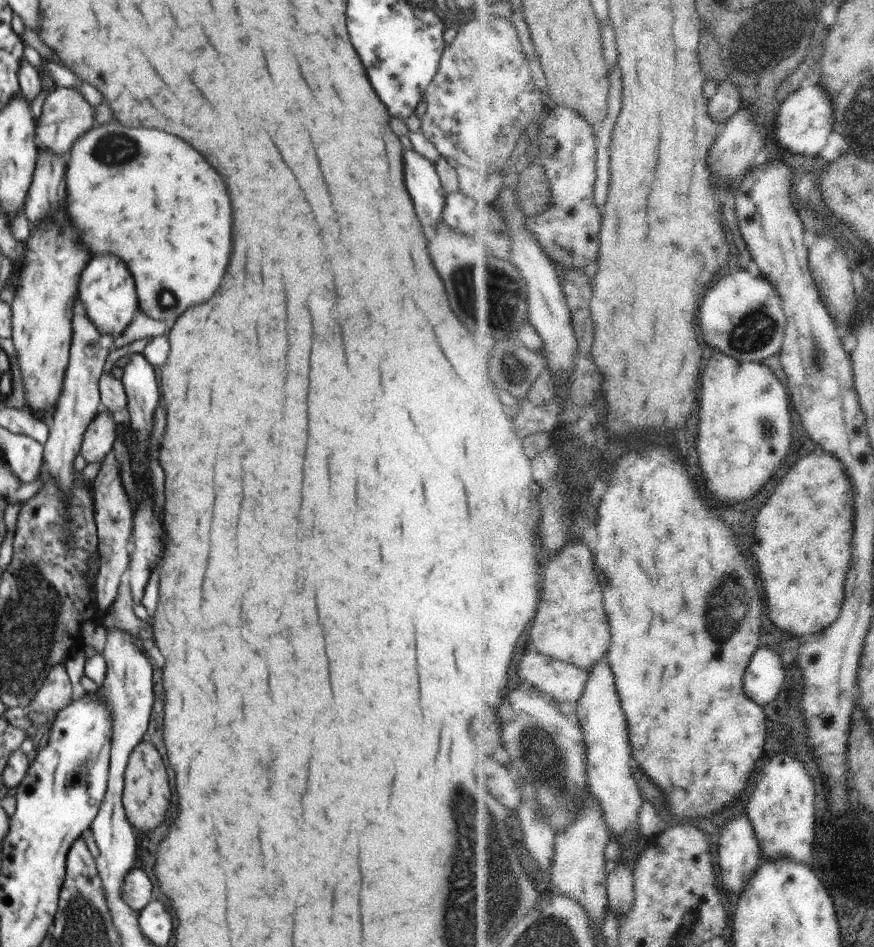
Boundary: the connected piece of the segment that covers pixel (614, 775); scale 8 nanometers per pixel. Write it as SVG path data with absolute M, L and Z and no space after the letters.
M602 662L598 668L592 670L592 677L588 684L586 695L579 703L576 716L581 728L585 731L589 753L589 784L590 790L595 794L605 810L613 835L616 835L623 843L623 855L616 861L622 861L635 866L641 853L645 850L639 846L639 838L644 837L640 833L640 810L644 806L644 796L638 786L638 780L634 776L634 764L632 758L632 744L630 744L630 728L624 704L618 694L616 676L608 662Z

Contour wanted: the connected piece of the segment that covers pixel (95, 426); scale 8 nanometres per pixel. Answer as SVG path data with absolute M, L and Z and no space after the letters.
M104 408L92 420L81 441L79 453L86 463L102 463L103 459L111 453L118 437L115 432L117 421L120 421L120 418L108 413Z

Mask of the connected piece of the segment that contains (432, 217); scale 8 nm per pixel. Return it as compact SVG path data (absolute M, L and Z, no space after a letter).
M408 150L404 152L404 170L406 170L406 188L414 202L418 220L422 222L422 226L428 226L428 224L434 226L440 218L443 220L446 201L446 193L441 186L434 164L420 156L415 150Z

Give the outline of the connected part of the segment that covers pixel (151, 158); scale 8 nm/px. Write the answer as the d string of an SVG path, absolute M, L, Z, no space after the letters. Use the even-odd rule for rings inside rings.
M122 124L96 125L87 134L84 134L74 142L74 147L70 150L67 157L67 170L65 176L64 198L66 210L70 222L78 228L81 242L89 251L90 257L94 255L115 255L127 265L128 271L132 274L135 281L139 308L146 317L164 322L170 320L174 322L180 314L184 314L190 306L202 304L214 296L218 286L222 284L222 278L226 274L226 266L230 262L232 254L232 206L230 198L226 192L226 186L218 172L184 140L170 136L160 130L148 130L148 128L126 128Z

